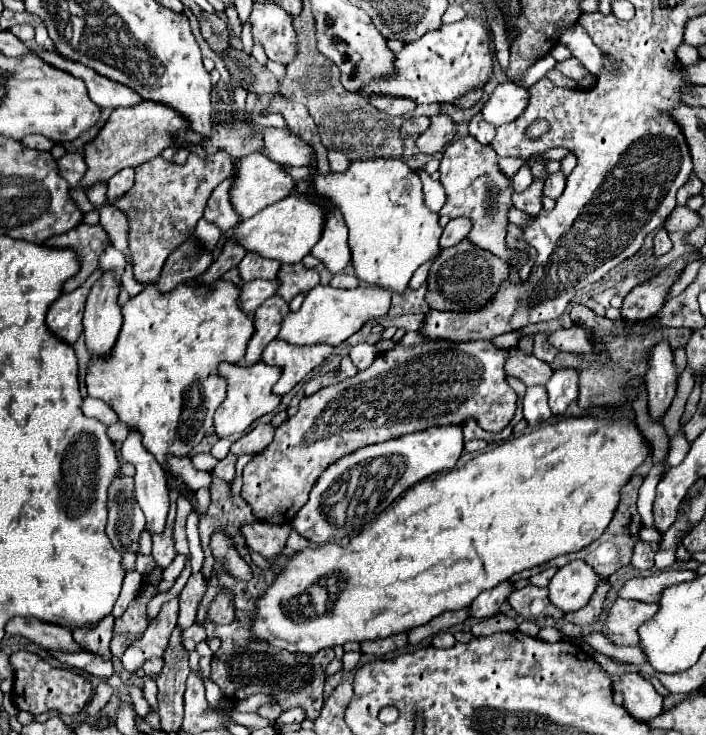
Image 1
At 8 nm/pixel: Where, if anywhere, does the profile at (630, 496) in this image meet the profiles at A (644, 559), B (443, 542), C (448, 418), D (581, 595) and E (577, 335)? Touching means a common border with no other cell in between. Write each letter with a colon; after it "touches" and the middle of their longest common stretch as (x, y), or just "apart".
A: touches (632, 552)
B: touches (607, 525)
C: apart
D: touches (587, 564)
E: apart

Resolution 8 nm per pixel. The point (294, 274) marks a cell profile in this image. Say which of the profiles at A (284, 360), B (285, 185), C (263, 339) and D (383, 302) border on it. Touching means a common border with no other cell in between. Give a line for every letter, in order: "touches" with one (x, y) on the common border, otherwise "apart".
A: apart
B: apart
C: touches (281, 298)
D: touches (312, 288)

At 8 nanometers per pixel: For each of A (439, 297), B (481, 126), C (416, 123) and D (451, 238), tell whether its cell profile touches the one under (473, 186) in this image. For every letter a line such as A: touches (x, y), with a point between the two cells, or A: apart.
A: touches (487, 250)
B: touches (478, 140)
C: apart
D: touches (469, 220)

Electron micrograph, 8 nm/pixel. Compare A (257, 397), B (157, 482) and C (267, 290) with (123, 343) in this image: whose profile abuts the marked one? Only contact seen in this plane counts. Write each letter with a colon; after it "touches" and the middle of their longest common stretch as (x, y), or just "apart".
A: touches (225, 385)
B: touches (153, 456)
C: touches (240, 308)

